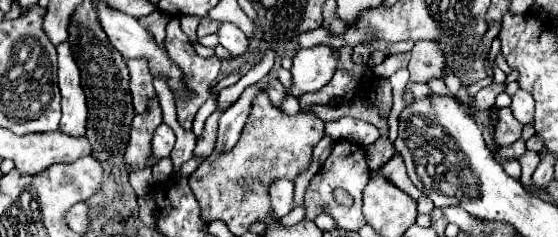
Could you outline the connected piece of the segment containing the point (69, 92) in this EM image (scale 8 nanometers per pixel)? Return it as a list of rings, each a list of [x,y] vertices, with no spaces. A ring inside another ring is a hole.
[[[68,43],[58,45],[56,51],[58,51],[58,87],[62,95],[60,131],[72,137],[84,137],[88,121],[88,105],[80,83],[80,71]]]

